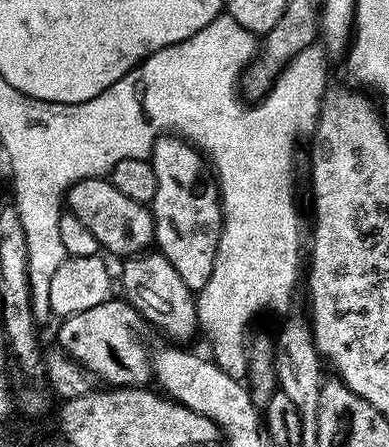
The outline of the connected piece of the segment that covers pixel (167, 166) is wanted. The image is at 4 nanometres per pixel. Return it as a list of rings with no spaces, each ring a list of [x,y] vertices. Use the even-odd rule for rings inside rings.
[[[177,135],[159,137],[150,152],[149,158],[152,171],[156,171],[156,195],[152,202],[154,215],[154,240],[157,252],[163,253],[176,267],[180,279],[191,291],[197,291],[208,283],[208,275],[212,275],[212,263],[216,259],[218,240],[222,230],[222,202],[218,195],[218,187],[203,154],[188,141]]]

